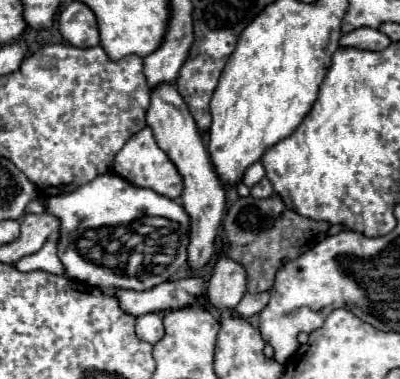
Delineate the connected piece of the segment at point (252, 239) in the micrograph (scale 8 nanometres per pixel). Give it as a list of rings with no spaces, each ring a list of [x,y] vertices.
[[[275,194],[275,196],[265,198],[265,200],[257,200],[257,198],[251,198],[251,196],[239,198],[227,210],[223,228],[225,228],[225,254],[245,268],[245,274],[247,274],[247,292],[255,294],[255,292],[267,292],[267,290],[271,290],[275,272],[283,264],[287,264],[289,260],[295,260],[303,252],[307,252],[309,248],[313,248],[315,244],[319,244],[325,238],[325,232],[329,230],[329,224],[327,222],[315,222],[315,220],[309,220],[305,216],[299,216],[295,210],[287,208],[285,202]]]

